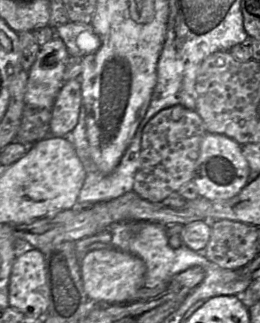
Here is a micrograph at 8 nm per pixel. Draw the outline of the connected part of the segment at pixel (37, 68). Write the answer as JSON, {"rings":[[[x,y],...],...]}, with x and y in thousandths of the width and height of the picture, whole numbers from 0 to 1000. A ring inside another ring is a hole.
{"rings":[[[215,108],[158,142],[108,226],[100,325],[142,334],[204,331],[246,260],[242,232],[265,176],[254,139]]]}

